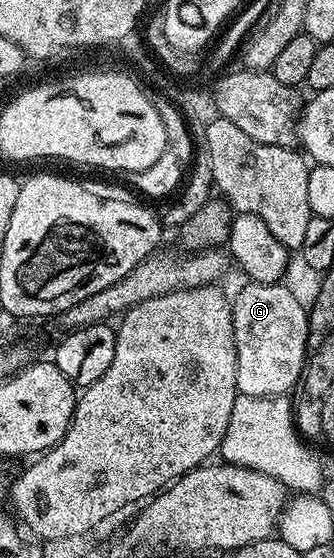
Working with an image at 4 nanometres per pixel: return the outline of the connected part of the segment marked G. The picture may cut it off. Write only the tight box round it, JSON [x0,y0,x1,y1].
[231,282,308,396]

